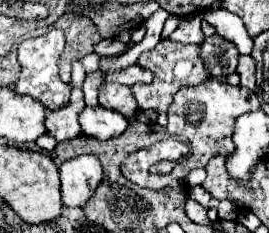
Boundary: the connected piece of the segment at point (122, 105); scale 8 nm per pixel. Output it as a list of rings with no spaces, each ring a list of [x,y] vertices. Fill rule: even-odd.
[[[103,83],[99,87],[99,103],[107,109],[119,111],[123,117],[131,117],[137,113],[137,101],[131,93],[129,87],[119,85],[119,83]]]

